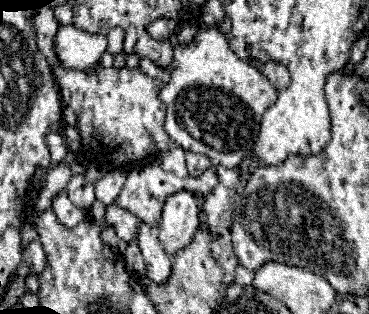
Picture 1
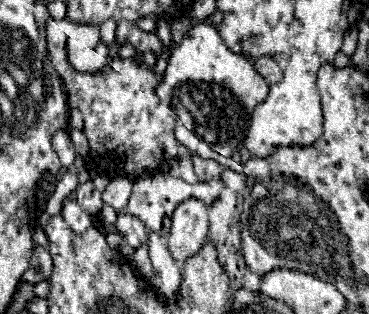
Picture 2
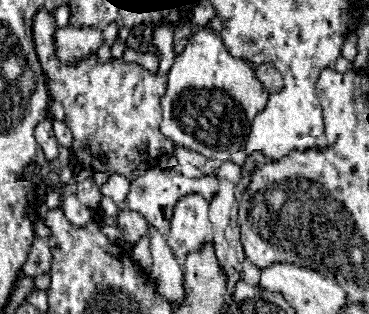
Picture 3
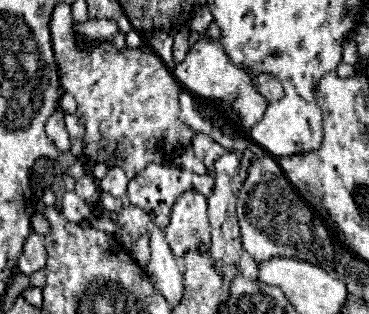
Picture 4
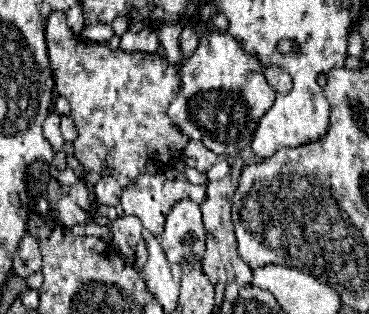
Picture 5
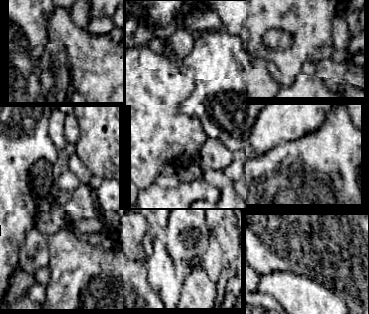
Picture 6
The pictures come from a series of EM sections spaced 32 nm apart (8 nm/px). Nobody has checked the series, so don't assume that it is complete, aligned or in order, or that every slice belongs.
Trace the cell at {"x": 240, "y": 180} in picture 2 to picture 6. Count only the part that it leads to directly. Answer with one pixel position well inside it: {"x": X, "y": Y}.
{"x": 236, "y": 171}

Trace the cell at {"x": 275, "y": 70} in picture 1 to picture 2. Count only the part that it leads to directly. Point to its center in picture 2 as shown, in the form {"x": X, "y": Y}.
{"x": 268, "y": 67}

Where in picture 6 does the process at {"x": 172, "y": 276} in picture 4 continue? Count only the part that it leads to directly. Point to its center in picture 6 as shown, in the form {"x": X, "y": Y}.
{"x": 163, "y": 278}

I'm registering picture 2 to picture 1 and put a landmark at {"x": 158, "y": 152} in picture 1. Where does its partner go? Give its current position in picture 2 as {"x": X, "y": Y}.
{"x": 166, "y": 158}

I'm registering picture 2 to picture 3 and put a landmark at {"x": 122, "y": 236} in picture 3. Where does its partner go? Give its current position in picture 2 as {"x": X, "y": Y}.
{"x": 122, "y": 242}

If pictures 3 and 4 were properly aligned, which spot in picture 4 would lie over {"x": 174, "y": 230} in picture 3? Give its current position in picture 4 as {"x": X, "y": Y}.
{"x": 172, "y": 224}

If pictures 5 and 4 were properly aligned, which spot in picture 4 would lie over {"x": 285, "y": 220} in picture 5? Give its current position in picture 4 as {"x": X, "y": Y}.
{"x": 292, "y": 213}

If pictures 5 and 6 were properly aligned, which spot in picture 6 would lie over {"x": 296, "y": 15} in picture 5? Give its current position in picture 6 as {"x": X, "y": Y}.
{"x": 283, "y": 6}

